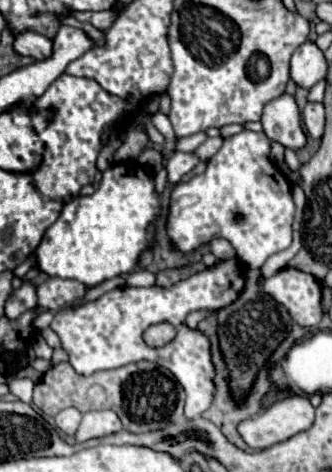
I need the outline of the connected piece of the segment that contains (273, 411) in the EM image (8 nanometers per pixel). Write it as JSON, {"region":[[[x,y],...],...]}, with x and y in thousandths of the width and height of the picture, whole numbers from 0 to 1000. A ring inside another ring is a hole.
{"region":[[[864,841],[822,854],[786,879],[726,892],[714,913],[756,951],[804,951],[925,913],[949,888],[943,879],[949,867],[925,841]]]}

